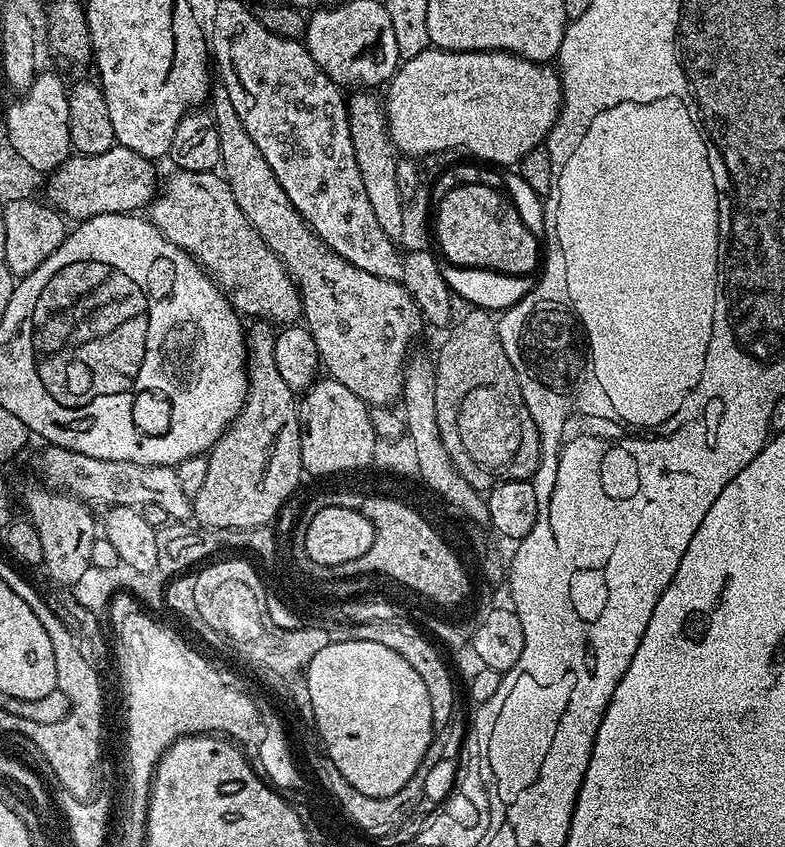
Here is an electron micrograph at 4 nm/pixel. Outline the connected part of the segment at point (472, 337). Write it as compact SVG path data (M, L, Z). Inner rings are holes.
M473 307L472 309L468 310L468 314L466 316L462 316L458 321L460 323L460 328L452 334L452 338L448 340L448 344L446 344L446 348L444 348L444 352L442 352L442 358L434 358L434 362L436 365L436 374L435 374L435 413L438 419L438 430L439 436L442 438L443 445L446 446L447 453L450 454L451 461L454 462L455 468L458 470L460 476L466 480L466 482L470 483L470 486L479 492L488 492L493 487L501 482L506 481L518 481L518 480L527 480L533 479L536 474L536 470L540 465L541 460L541 442L540 442L540 435L537 432L537 427L534 425L534 420L530 415L530 410L527 409L525 400L522 398L522 390L521 387L518 385L518 376L514 371L514 366L510 363L510 358L506 355L506 350L503 349L502 344L498 344L498 340L496 340L496 336L494 336L494 328L492 325L495 323L495 317L489 313L489 311L482 310L478 307Z

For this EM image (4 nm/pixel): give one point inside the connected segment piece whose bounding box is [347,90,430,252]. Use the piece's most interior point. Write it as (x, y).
(377, 158)

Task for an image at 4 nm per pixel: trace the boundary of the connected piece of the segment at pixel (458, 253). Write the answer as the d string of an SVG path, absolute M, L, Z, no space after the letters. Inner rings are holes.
M463 184L450 190L450 194L439 197L434 240L440 243L439 255L449 265L484 268L518 276L537 271L542 260L541 241L537 233L535 236L528 229L519 210L502 193L500 188L485 184Z

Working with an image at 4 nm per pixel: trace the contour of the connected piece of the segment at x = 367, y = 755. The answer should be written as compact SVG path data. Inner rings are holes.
M334 641L325 643L318 654L314 654L306 673L316 733L337 774L361 797L386 798L398 794L414 777L434 733L430 694L426 694L425 683L414 666L410 666L398 650L382 646L382 642Z

